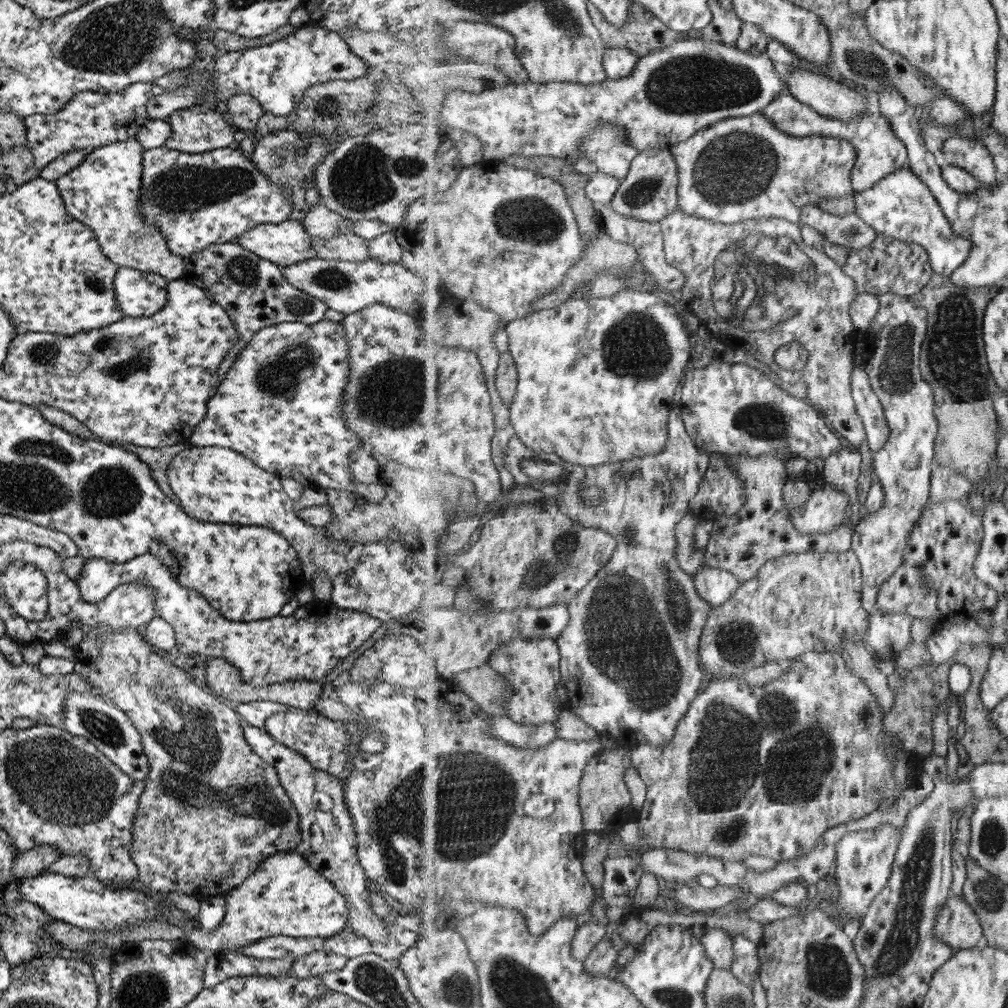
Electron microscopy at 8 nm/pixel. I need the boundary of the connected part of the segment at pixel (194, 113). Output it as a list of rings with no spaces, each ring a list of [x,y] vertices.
[[[203,102],[201,105],[193,105],[173,111],[167,121],[170,124],[170,135],[164,142],[164,146],[169,148],[169,150],[197,154],[229,147],[234,142],[232,125],[225,123],[220,113],[209,108],[209,106],[205,106]]]

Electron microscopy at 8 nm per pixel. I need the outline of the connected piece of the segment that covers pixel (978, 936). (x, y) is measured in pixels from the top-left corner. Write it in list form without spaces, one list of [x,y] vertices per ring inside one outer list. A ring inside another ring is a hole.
[[[952,894],[937,917],[935,934],[956,951],[984,944],[984,927],[976,912],[965,898]]]

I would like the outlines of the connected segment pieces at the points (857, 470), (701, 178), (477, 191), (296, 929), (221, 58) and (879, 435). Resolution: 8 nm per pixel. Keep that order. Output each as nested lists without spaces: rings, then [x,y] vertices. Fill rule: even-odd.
[[[857,448],[826,459],[823,478],[850,498],[857,498],[857,480],[861,476],[861,458]]]
[[[762,112],[716,122],[673,145],[671,150],[680,176],[680,209],[715,223],[735,224],[753,218],[785,218],[791,223],[801,223],[804,206],[818,205],[825,198],[843,198],[857,193],[853,188],[852,170],[858,150],[849,139],[825,138],[825,135],[795,137],[779,130]]]
[[[482,160],[470,167],[461,169],[451,189],[437,195],[427,193],[425,196],[416,198],[412,203],[409,203],[402,222],[403,228],[401,230],[396,230],[393,225],[391,226],[392,230],[389,233],[385,233],[383,237],[383,240],[387,240],[387,237],[389,237],[390,244],[395,242],[396,245],[398,244],[402,248],[400,263],[403,266],[412,265],[415,268],[436,270],[442,278],[446,291],[450,295],[454,295],[457,301],[461,302],[461,298],[463,300],[474,300],[483,308],[496,312],[501,317],[502,323],[495,333],[494,341],[501,354],[510,350],[510,338],[507,332],[508,324],[534,313],[532,309],[533,303],[559,289],[562,282],[566,281],[567,273],[571,270],[571,267],[580,262],[582,254],[585,253],[583,233],[580,231],[576,214],[570,205],[569,199],[565,196],[565,188],[559,182],[551,180],[551,178],[541,178],[541,176],[537,176],[531,170],[521,170],[521,168],[509,166],[509,164],[505,164],[502,161]]]
[[[279,851],[265,860],[241,884],[223,894],[225,915],[221,924],[213,932],[194,930],[184,936],[190,949],[206,953],[219,950],[233,951],[239,947],[249,947],[256,941],[271,936],[288,936],[291,938],[329,938],[339,934],[346,927],[347,904],[337,889],[325,877],[313,870],[299,852]]]
[[[314,25],[301,26],[289,36],[263,46],[219,52],[213,73],[209,76],[208,92],[203,100],[208,99],[211,103],[216,99],[225,102],[230,96],[249,94],[260,104],[265,114],[282,117],[291,113],[299,105],[307,90],[313,86],[327,84],[329,81],[345,82],[363,79],[367,72],[369,72],[368,66],[349,50],[338,32],[326,31]]]
[[[863,339],[855,345],[856,367],[852,378],[852,391],[856,399],[858,413],[864,419],[866,431],[868,432],[868,446],[871,452],[881,451],[891,435],[891,427],[880,401],[880,396],[871,386],[871,378],[867,374],[862,352],[866,347]]]

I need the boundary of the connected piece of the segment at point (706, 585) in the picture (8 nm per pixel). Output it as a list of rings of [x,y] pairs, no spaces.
[[[702,566],[694,576],[698,593],[711,605],[725,604],[742,585],[731,572]]]

